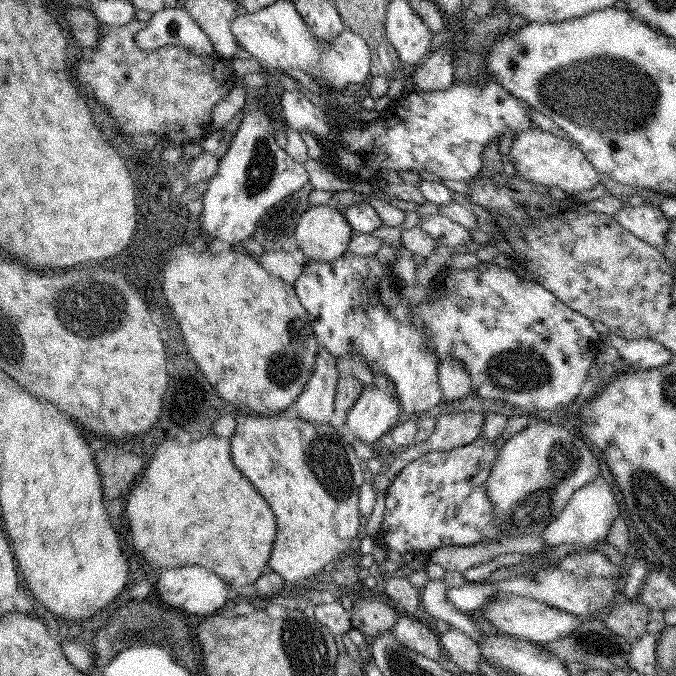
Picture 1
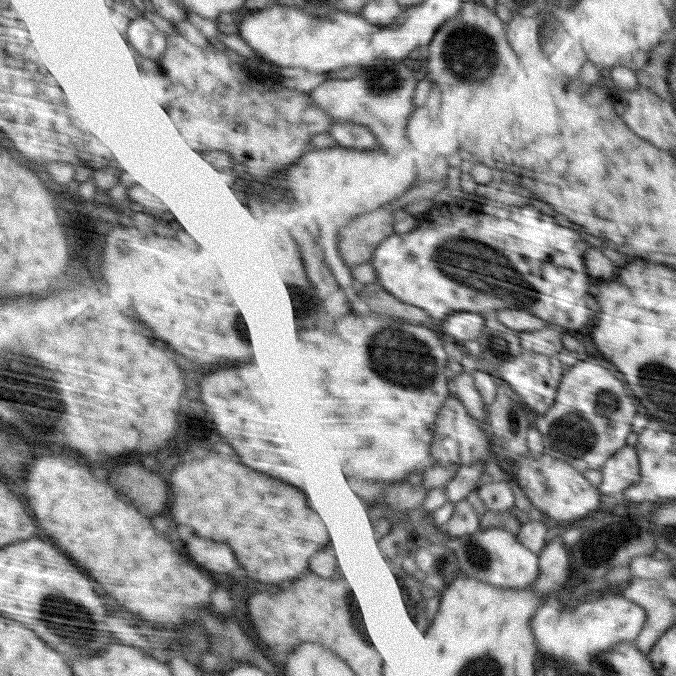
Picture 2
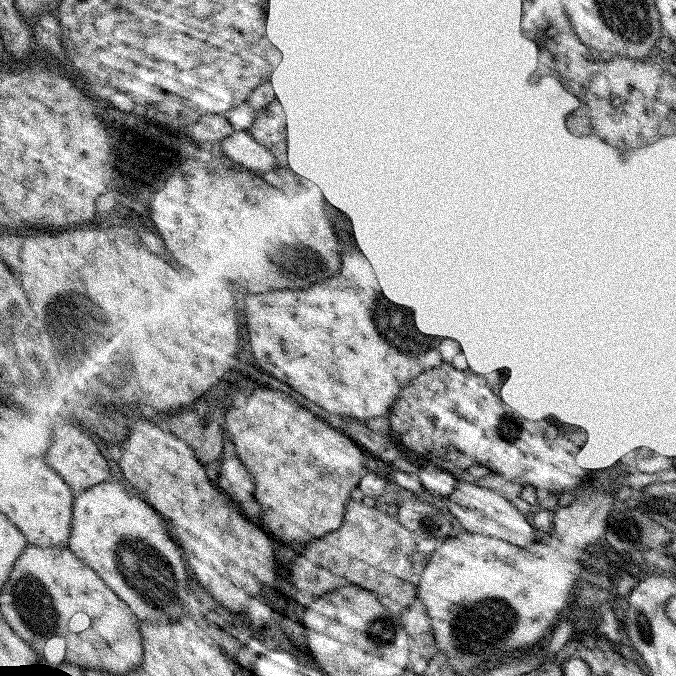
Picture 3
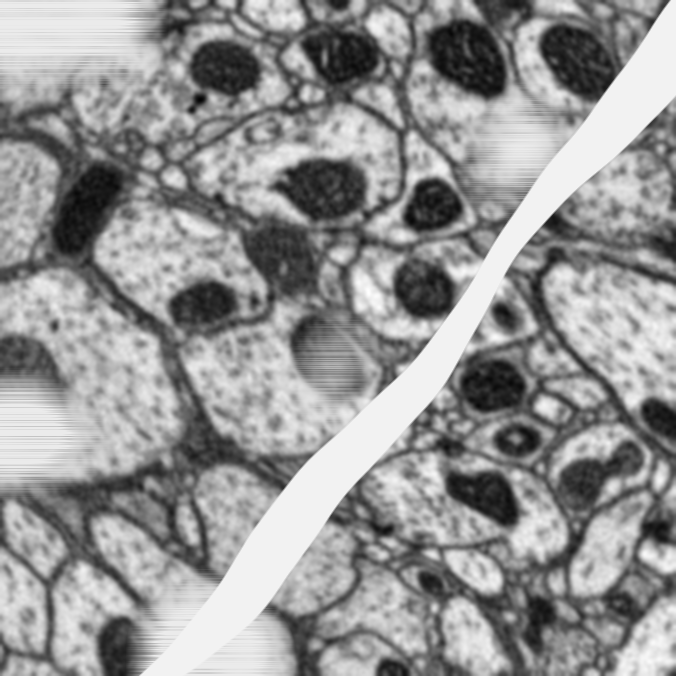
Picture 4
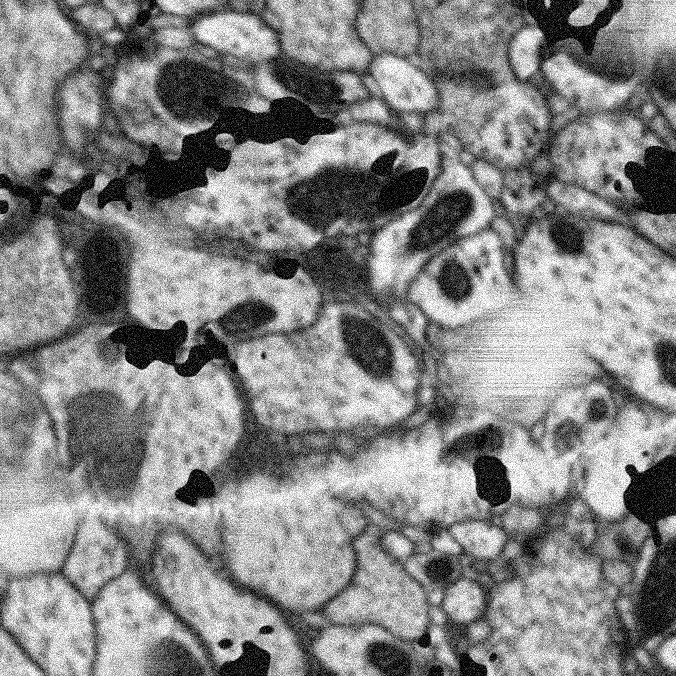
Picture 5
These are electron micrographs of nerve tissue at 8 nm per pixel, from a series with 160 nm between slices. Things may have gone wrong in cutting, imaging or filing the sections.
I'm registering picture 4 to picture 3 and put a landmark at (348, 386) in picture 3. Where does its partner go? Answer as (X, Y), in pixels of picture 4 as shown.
(307, 448)

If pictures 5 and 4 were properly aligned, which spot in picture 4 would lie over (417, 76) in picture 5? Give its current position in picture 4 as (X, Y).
(417, 41)

